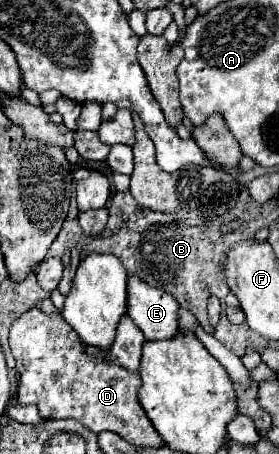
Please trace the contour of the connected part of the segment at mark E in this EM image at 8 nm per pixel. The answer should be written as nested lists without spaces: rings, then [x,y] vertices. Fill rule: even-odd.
[[[135,276],[127,282],[127,312],[149,342],[171,340],[179,332],[177,300]]]

